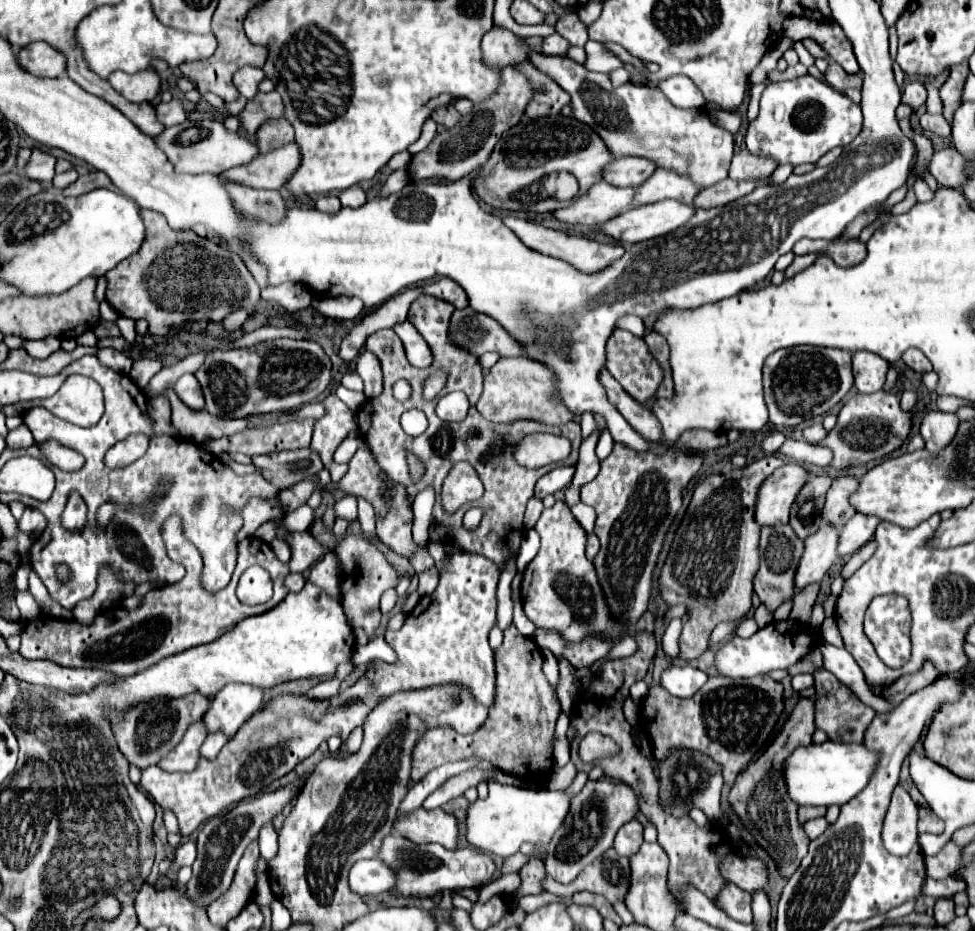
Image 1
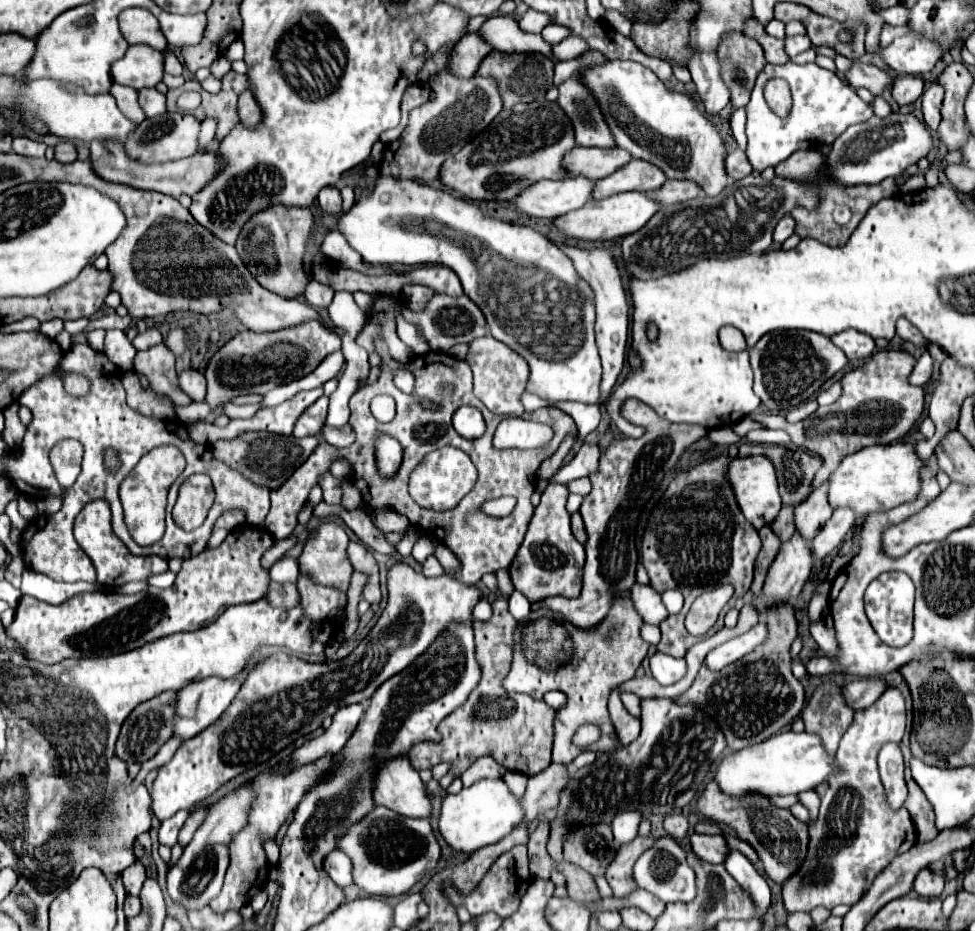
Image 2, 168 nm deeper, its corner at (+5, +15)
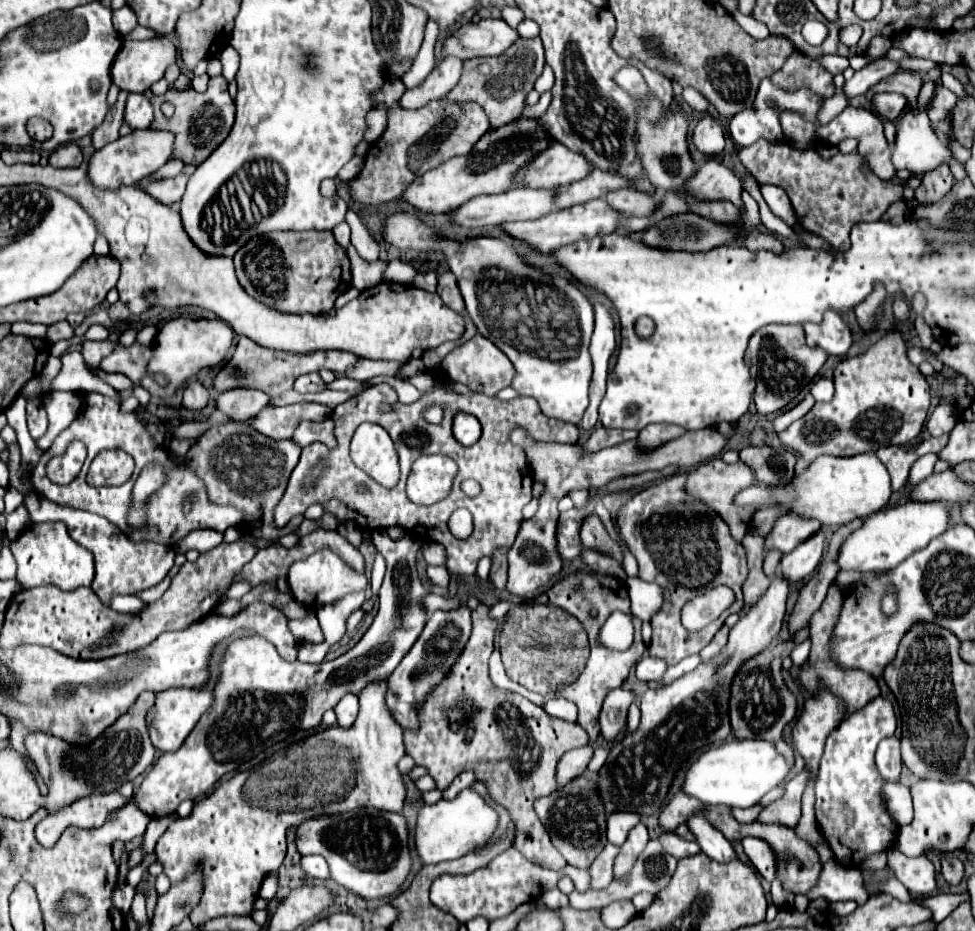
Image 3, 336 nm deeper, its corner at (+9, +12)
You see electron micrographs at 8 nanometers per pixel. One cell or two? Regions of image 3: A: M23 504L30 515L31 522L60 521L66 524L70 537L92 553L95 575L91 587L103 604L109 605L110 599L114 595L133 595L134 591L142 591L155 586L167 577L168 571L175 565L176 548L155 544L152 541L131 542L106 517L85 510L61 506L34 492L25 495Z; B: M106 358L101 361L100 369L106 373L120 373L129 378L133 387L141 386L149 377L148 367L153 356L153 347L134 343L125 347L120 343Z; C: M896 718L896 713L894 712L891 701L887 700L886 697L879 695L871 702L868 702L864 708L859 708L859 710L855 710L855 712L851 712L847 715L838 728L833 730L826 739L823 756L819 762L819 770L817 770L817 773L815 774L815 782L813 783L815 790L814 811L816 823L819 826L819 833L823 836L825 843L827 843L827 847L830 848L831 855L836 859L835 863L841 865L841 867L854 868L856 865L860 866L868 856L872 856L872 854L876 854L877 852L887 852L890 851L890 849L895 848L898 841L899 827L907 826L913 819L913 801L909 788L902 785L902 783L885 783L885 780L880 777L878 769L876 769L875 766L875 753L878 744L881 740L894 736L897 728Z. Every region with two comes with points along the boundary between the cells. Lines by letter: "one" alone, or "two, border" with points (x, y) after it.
A: one
B: one
C: two, border (885, 783), (881, 787), (884, 804), (899, 826)

